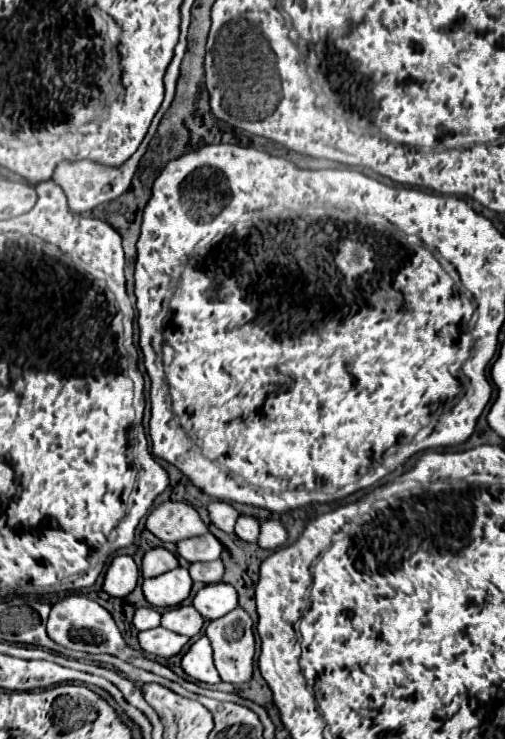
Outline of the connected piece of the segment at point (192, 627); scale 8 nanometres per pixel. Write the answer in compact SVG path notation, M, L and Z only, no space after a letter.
M192 605L188 607L176 607L176 609L168 609L162 613L162 619L160 619L160 625L172 633L178 633L178 635L186 635L186 637L194 637L200 633L202 625L204 625L204 619L200 617L198 611L194 611Z

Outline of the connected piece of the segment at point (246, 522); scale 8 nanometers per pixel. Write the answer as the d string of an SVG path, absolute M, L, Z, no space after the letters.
M240 517L236 521L236 535L242 541L256 543L258 541L258 535L260 535L260 523L254 517Z

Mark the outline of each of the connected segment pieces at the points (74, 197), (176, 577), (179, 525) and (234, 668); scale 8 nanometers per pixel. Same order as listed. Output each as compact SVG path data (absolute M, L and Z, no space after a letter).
M74 161L74 163L60 163L60 167L54 171L52 180L66 193L70 211L84 213L84 211L90 211L96 205L112 201L114 197L128 191L136 169L138 169L138 163L124 163L118 169L106 169L94 161Z
M176 567L142 583L142 593L152 607L176 607L192 589L192 577L186 567Z
M166 501L156 507L146 521L146 529L160 541L178 543L182 539L200 537L208 533L208 527L200 521L194 507L182 501Z
M236 607L228 615L210 621L206 625L206 637L210 639L210 645L214 651L214 667L218 667L220 679L234 683L234 685L242 685L242 683L250 681L256 643L254 643L254 633L252 633L252 619L248 617L248 613L240 607Z

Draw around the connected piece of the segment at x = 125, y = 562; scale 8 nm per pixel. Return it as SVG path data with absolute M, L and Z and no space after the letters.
M118 555L112 559L106 575L104 575L104 585L102 591L108 593L110 597L128 597L136 583L138 583L140 571L138 565L134 563L134 559L130 555Z

